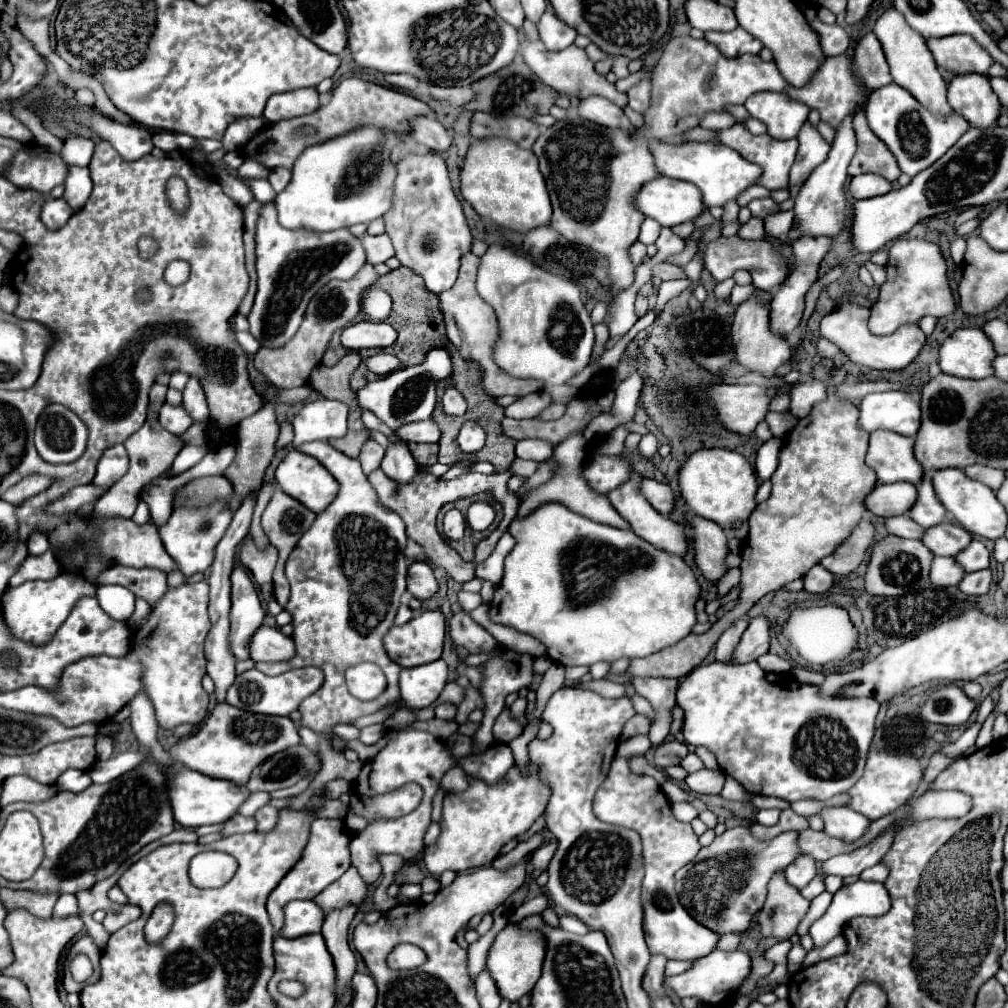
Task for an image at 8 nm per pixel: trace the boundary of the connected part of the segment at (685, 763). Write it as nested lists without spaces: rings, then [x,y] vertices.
[[[687,753],[687,757],[679,763],[687,773],[693,773],[693,771],[697,771],[697,769],[703,769],[703,763],[701,763],[701,759],[695,755],[695,753]]]

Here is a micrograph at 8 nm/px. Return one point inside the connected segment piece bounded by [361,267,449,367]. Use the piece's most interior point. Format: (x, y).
(416, 316)

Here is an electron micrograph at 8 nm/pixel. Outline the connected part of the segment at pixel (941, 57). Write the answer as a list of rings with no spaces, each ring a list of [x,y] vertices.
[[[967,35],[941,37],[935,41],[927,41],[927,45],[937,65],[953,75],[963,73],[987,75],[989,67],[995,63],[993,57],[981,45],[977,45],[973,37]]]

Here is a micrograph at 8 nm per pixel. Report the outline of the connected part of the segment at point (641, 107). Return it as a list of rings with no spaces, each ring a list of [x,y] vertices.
[[[641,81],[637,83],[635,87],[631,87],[627,91],[627,97],[629,97],[629,107],[639,111],[639,113],[645,113],[651,105],[651,81]]]

